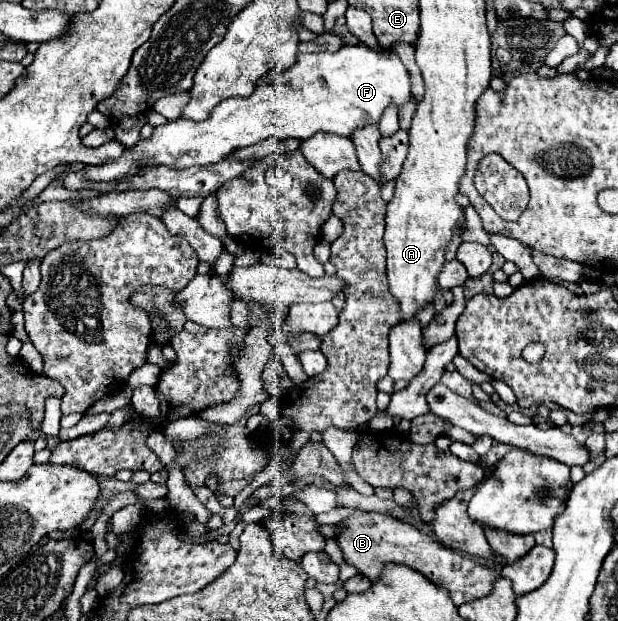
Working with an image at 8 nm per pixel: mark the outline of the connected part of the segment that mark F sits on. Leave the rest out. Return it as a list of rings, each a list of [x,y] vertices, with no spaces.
[[[362,44],[356,46],[342,46],[338,52],[310,52],[310,54],[296,54],[296,64],[284,72],[270,72],[266,78],[258,80],[254,94],[250,98],[230,98],[218,104],[212,114],[202,120],[194,122],[188,118],[178,118],[174,122],[166,122],[154,128],[154,134],[146,140],[138,140],[134,148],[126,148],[120,158],[106,160],[100,166],[92,166],[84,178],[88,182],[110,182],[126,176],[140,174],[146,166],[168,166],[168,168],[190,168],[190,166],[206,166],[216,164],[228,158],[234,150],[252,146],[264,138],[298,138],[306,140],[312,138],[316,132],[328,132],[338,136],[350,136],[356,128],[366,124],[378,124],[384,108],[388,104],[402,106],[410,100],[410,80],[404,64],[400,62],[396,52],[376,52]]]

